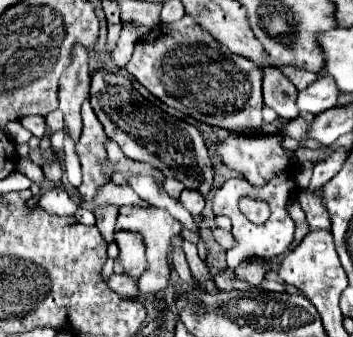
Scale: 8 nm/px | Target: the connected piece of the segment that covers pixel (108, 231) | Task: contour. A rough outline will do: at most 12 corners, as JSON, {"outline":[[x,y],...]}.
{"outline":[[118,208],[94,210],[96,228],[106,244],[114,242]]}

